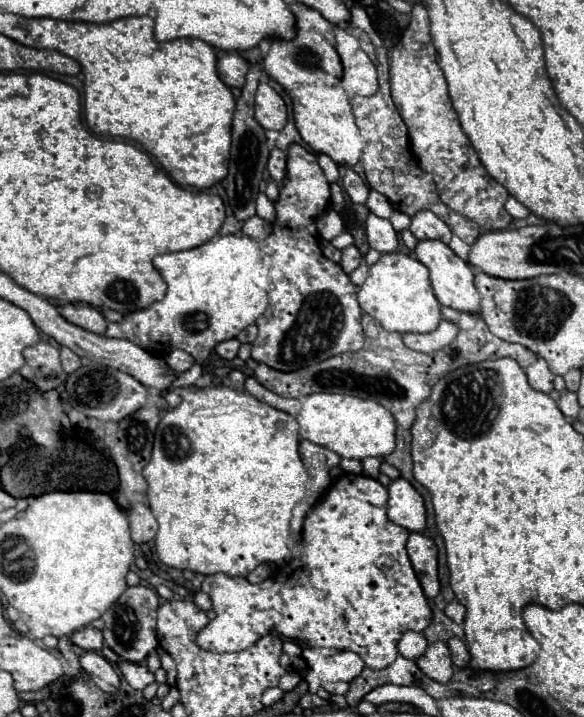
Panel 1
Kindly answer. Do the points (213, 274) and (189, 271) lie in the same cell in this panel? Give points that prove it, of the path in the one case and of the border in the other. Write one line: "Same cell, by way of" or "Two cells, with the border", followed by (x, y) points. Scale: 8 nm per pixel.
Same cell, by way of (213, 271)

